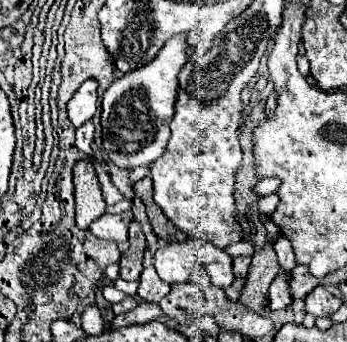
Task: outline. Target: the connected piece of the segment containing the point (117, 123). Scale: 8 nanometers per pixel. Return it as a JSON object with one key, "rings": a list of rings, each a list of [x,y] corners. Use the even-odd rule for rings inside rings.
{"rings":[[[184,36],[170,38],[158,56],[136,72],[124,74],[104,92],[102,98],[102,148],[110,162],[118,168],[132,170],[136,166],[150,166],[162,154],[170,140],[172,104],[176,102],[178,72],[188,56]]]}

